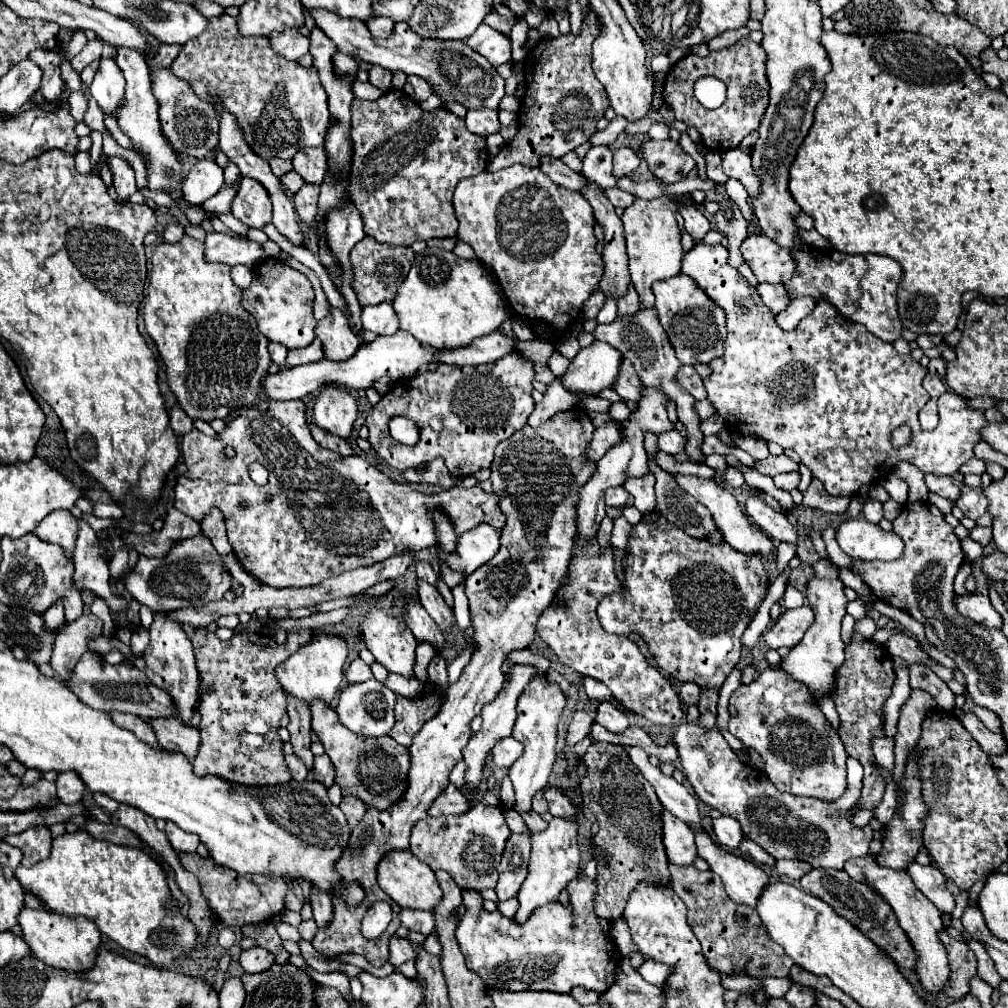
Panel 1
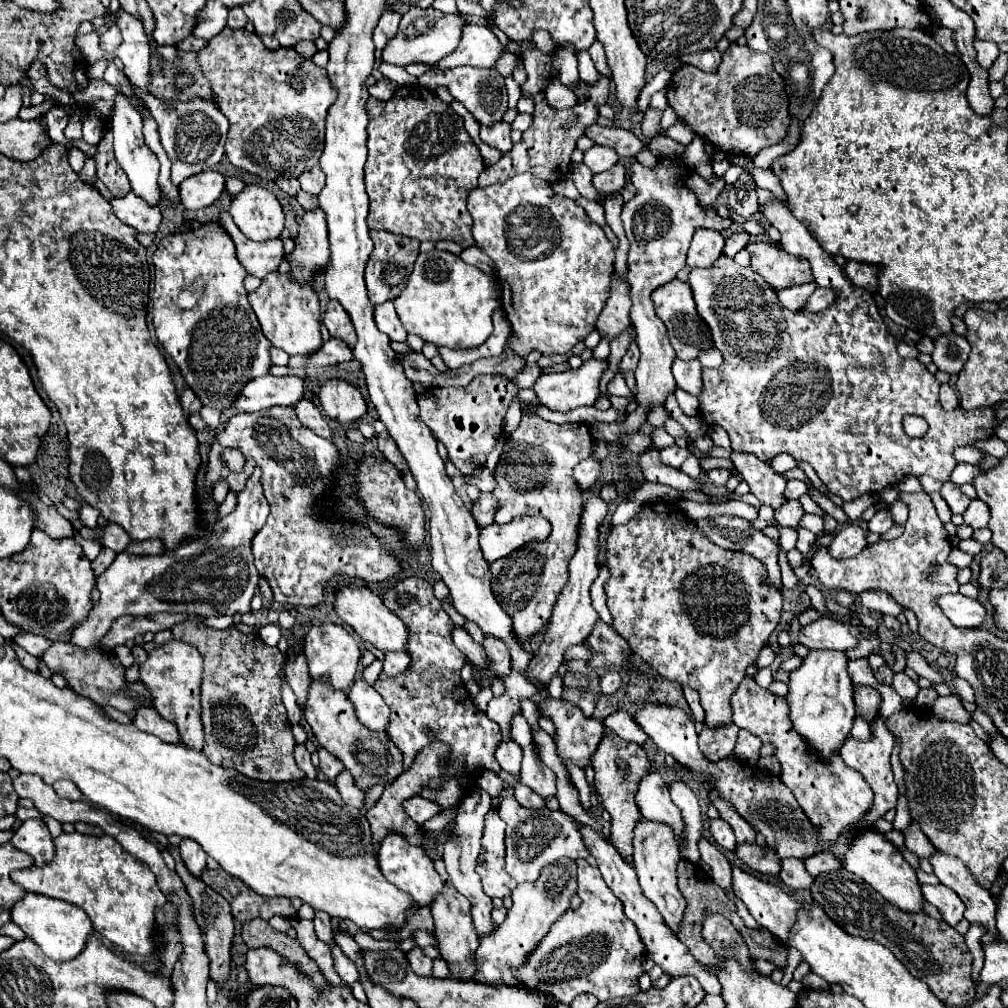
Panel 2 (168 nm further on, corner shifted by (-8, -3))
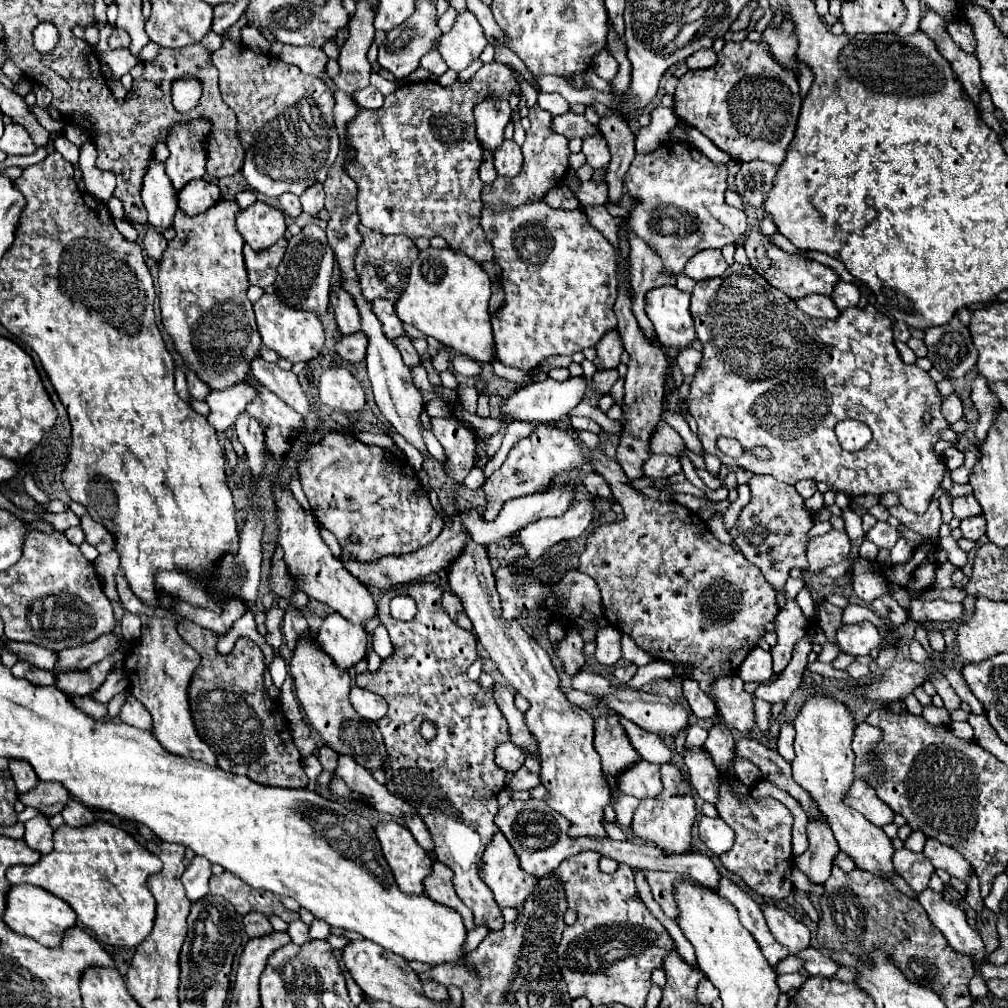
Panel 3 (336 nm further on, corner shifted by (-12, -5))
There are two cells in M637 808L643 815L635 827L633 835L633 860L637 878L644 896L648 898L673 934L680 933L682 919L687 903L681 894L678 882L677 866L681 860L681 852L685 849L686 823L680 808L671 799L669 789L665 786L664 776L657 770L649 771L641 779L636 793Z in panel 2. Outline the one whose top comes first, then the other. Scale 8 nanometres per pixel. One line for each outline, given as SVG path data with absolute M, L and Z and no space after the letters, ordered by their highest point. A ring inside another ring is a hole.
M657 770L649 771L648 775L641 779L636 793L636 804L643 818L664 823L672 830L680 852L685 849L686 823L684 823L680 808L670 797L664 776Z
M646 818L641 819L641 822L637 823L633 835L633 860L633 866L636 869L644 896L652 901L666 926L672 929L673 934L677 935L680 933L687 903L679 888L677 866L681 860L681 852L674 835L672 835L672 830L664 823L652 822Z

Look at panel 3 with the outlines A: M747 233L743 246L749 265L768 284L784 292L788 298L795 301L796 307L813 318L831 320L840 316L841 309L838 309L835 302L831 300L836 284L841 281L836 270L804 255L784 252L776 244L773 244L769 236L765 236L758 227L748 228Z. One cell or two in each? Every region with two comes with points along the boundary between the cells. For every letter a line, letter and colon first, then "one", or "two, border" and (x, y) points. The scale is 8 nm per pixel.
A: two, border (830, 297), (822, 293), (811, 293), (795, 301)

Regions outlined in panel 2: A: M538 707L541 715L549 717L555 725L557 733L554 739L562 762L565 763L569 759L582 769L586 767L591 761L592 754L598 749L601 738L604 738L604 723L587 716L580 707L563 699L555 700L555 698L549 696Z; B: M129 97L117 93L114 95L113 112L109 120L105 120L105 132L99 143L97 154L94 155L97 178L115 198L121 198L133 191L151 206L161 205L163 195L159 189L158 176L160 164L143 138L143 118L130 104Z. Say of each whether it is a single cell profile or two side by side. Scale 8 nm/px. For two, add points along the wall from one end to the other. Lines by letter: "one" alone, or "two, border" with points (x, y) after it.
A: one
B: two, border (109, 119), (112, 135), (112, 153), (117, 165), (127, 178), (131, 190)

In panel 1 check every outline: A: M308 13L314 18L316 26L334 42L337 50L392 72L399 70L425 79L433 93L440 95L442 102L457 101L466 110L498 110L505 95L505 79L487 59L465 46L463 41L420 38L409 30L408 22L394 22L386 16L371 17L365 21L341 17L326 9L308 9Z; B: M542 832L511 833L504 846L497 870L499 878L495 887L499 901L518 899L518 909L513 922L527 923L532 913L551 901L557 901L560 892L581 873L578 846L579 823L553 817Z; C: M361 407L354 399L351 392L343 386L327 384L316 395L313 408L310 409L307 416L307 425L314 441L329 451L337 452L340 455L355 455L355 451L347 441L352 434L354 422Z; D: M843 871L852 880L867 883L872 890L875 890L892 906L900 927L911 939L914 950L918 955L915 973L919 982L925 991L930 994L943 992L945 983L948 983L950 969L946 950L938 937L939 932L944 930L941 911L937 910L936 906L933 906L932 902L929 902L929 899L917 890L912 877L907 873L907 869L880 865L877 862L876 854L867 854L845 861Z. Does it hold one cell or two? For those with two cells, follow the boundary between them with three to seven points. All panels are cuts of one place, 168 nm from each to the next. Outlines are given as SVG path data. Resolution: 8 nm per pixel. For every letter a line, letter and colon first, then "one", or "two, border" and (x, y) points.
A: two, border (366, 21), (365, 24), (369, 32), (375, 38), (387, 37), (391, 33), (395, 22)
B: two, border (532, 832), (525, 878), (515, 897)
C: two, border (309, 414), (318, 426), (346, 440)
D: one

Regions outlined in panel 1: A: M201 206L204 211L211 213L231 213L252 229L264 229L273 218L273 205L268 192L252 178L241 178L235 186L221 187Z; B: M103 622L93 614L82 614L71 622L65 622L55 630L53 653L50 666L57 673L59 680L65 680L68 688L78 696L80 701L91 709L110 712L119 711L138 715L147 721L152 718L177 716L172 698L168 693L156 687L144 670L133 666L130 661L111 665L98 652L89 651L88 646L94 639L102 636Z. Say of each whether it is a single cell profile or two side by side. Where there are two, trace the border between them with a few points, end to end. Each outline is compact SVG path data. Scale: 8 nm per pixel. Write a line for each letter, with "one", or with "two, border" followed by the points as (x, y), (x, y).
A: two, border (239, 182), (231, 200), (230, 212)
B: two, border (88, 650), (79, 657), (67, 680)

